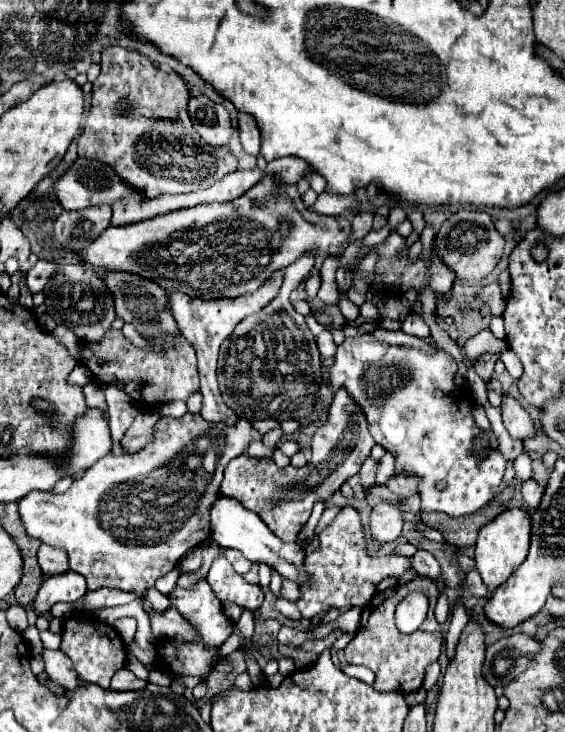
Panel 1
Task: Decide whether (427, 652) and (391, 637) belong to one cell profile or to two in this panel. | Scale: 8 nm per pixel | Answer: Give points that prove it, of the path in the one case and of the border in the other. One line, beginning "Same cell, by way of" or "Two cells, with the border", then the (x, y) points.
Same cell, by way of (409, 657)

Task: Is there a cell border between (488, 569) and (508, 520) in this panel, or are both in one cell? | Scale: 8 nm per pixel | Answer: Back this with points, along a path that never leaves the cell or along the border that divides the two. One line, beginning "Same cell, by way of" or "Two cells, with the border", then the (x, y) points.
Same cell, by way of (500, 541)

